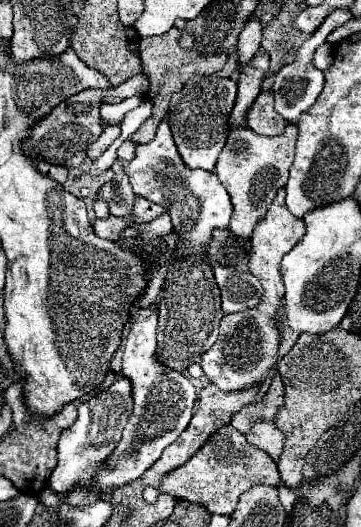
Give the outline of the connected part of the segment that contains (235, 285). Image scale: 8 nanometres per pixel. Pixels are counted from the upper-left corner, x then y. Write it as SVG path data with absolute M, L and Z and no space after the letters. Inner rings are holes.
M212 263L216 283L220 287L220 299L224 313L238 313L252 309L262 299L262 285L252 273L236 271L234 267L222 267Z

